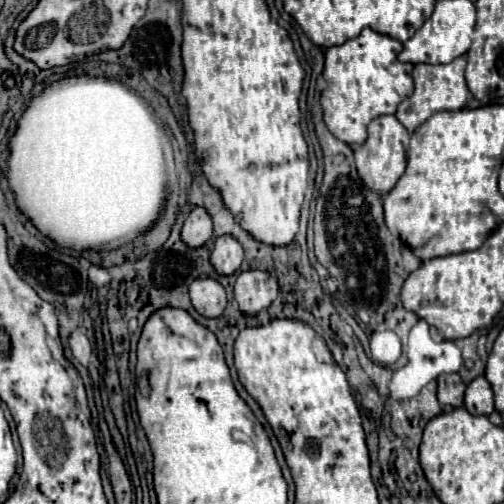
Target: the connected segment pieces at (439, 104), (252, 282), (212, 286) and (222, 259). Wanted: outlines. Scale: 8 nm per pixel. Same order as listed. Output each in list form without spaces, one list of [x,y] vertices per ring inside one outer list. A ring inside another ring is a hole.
[[[455,58],[449,64],[415,64],[413,68],[413,80],[415,80],[415,92],[405,98],[397,108],[397,120],[413,132],[417,126],[421,126],[431,114],[441,110],[461,110],[469,98],[467,84],[465,84],[465,58]]]
[[[245,270],[237,276],[233,294],[239,310],[243,310],[245,314],[257,314],[269,308],[269,304],[277,298],[277,276],[265,270]]]
[[[197,278],[189,286],[191,302],[195,310],[207,318],[217,318],[227,306],[225,286],[213,278]]]
[[[223,234],[215,240],[215,248],[211,252],[211,264],[219,274],[233,274],[239,270],[243,262],[243,246],[231,234]]]

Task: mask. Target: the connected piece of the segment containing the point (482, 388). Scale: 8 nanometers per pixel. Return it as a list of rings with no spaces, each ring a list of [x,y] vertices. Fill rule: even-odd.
[[[485,376],[475,378],[467,386],[465,406],[467,406],[467,410],[471,410],[471,414],[483,414],[483,416],[489,416],[495,410],[493,408],[493,390]]]

